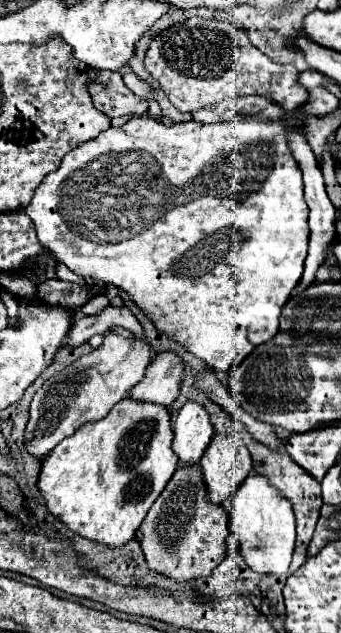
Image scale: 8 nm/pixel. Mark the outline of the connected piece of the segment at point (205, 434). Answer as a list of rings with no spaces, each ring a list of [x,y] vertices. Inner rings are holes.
[[[187,402],[175,418],[173,452],[183,466],[193,466],[213,438],[213,426],[203,406]]]

